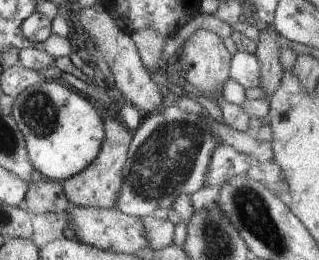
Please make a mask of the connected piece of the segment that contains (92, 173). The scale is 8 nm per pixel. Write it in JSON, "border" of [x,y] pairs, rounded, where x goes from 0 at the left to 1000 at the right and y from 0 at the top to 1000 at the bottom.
{"border":[[[367,446],[323,458],[326,531],[317,585],[298,615],[241,673],[197,700],[201,738],[226,788],[295,800],[364,800],[373,731],[386,715],[386,638],[398,619],[414,512],[370,462]]]}

